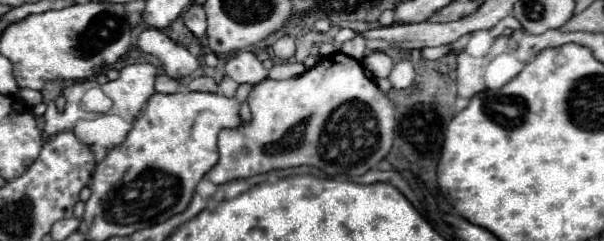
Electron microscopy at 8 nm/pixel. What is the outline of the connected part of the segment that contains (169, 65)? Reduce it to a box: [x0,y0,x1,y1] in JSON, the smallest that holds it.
[137,29,199,79]

